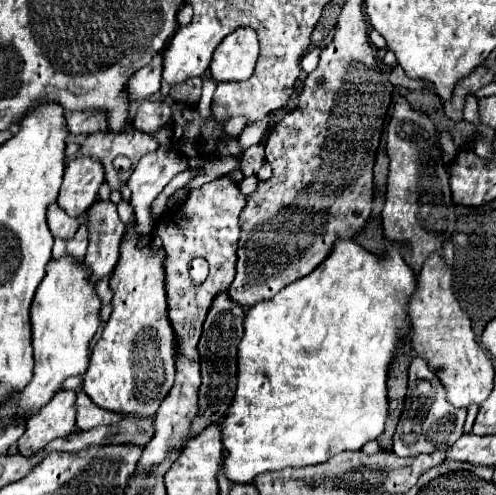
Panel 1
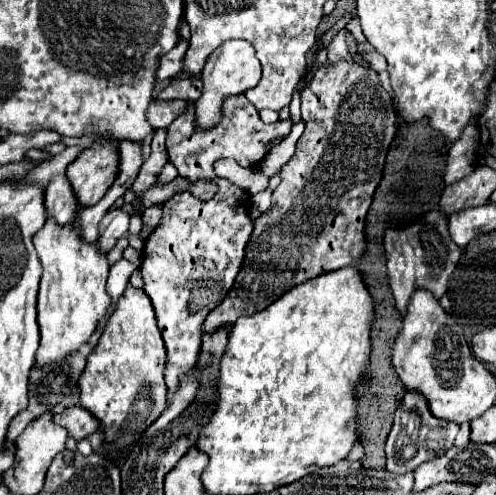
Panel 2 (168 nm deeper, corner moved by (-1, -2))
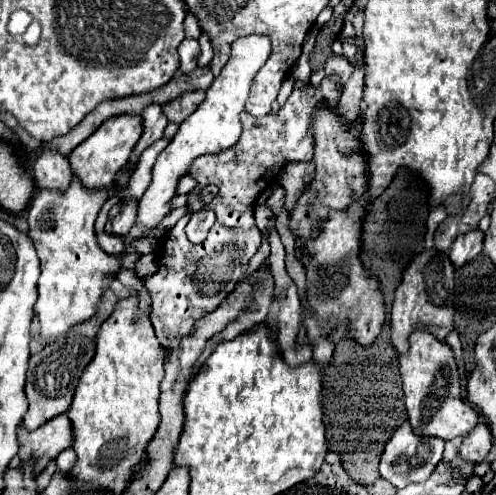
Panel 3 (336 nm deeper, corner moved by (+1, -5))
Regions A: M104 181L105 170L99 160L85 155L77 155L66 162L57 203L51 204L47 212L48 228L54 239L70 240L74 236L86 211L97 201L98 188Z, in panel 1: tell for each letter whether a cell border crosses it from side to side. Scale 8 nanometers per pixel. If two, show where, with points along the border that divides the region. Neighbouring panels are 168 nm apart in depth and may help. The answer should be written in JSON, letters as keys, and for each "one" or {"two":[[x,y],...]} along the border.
{"A":{"two":[[57,202],[57,205],[68,215],[81,218]]}}

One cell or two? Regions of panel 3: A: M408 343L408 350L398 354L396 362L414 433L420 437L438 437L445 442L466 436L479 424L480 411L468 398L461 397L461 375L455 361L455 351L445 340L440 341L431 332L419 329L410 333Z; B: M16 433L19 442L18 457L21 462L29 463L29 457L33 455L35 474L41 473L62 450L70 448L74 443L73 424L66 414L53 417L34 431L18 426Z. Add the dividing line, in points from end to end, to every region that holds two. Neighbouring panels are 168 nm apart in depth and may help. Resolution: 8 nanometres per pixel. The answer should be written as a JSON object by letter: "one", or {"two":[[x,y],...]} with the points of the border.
{"A":"one","B":"one"}

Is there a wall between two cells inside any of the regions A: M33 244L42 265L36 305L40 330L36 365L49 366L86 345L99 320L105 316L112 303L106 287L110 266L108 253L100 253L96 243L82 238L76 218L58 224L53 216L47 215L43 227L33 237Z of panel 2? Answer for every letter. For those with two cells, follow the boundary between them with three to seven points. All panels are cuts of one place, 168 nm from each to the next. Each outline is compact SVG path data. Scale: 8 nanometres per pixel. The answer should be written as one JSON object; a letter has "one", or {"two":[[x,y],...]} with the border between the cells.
{"A":"one"}

